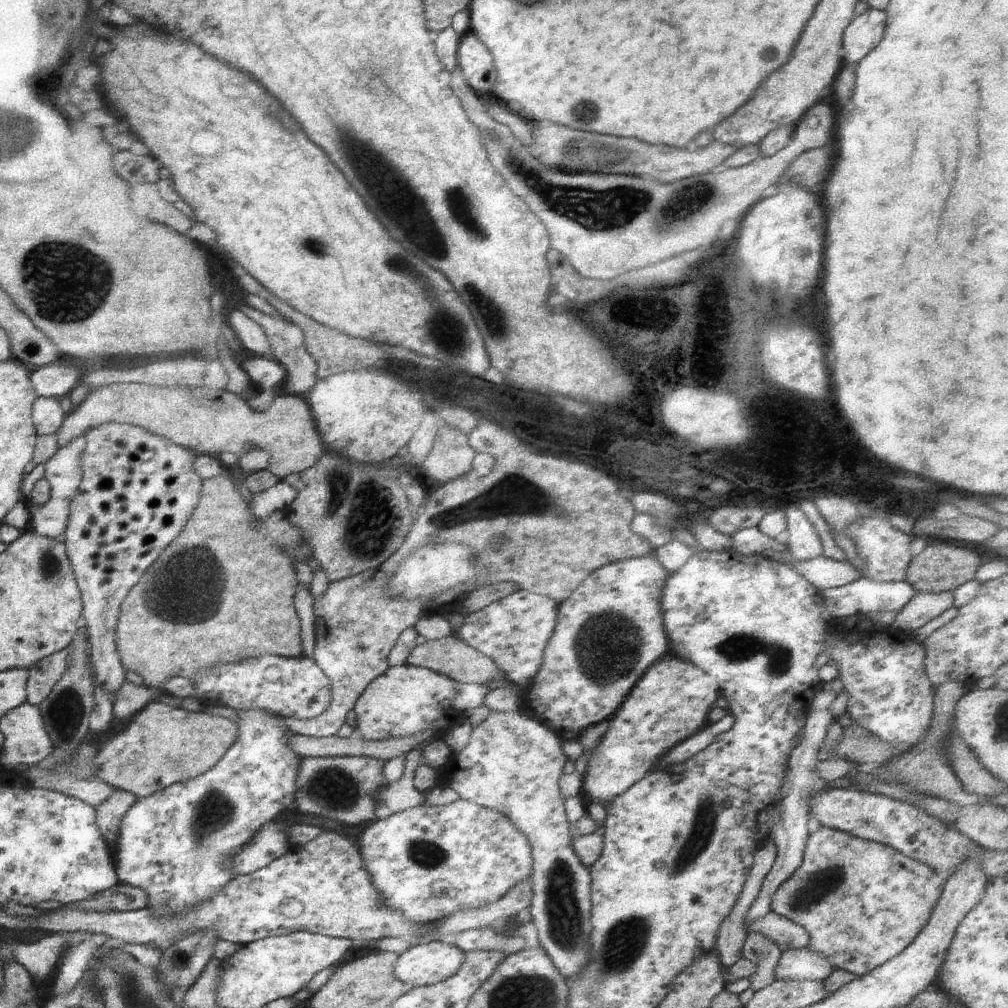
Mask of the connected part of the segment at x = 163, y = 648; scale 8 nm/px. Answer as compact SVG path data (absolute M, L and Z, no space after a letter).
M230 470L206 479L201 483L199 503L183 532L127 594L128 608L140 604L156 614L126 616L120 609L116 628L119 657L127 671L142 676L144 685L167 693L164 682L176 674L192 680L220 662L237 664L260 655L304 654L300 619L294 609L294 564L307 563L313 548L301 528L289 521L287 513L274 511L259 519L248 506L233 484Z

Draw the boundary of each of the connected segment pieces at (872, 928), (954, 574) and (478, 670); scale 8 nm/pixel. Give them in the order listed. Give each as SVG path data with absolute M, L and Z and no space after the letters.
M821 824L808 835L802 864L776 889L771 910L806 929L809 936L806 948L827 957L836 969L861 977L912 944L929 921L939 901L943 882L944 877L926 863L908 858L891 846Z
M937 541L936 544L928 544L922 552L911 558L905 580L921 593L953 591L961 584L966 584L969 580L974 579L974 574L982 562L984 560L977 553L969 551L964 544L952 542L946 544L946 542Z
M456 634L443 639L427 640L423 644L416 645L407 658L407 664L433 670L434 672L449 676L452 680L458 681L461 684L476 683L485 685L490 680L495 678L502 679L504 676L504 673L501 672L491 658L466 644Z

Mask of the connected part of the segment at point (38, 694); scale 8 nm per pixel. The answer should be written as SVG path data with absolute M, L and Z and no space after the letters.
M68 646L61 651L55 652L50 656L42 658L33 664L29 668L28 682L26 686L27 691L27 702L31 705L39 705L52 690L52 687L61 679L61 676L65 674L69 667L69 659L73 648Z

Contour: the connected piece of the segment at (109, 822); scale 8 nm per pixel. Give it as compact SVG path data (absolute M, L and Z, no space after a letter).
M115 790L115 793L100 803L96 808L99 830L108 842L110 848L118 841L119 826L126 812L139 798L128 791Z

